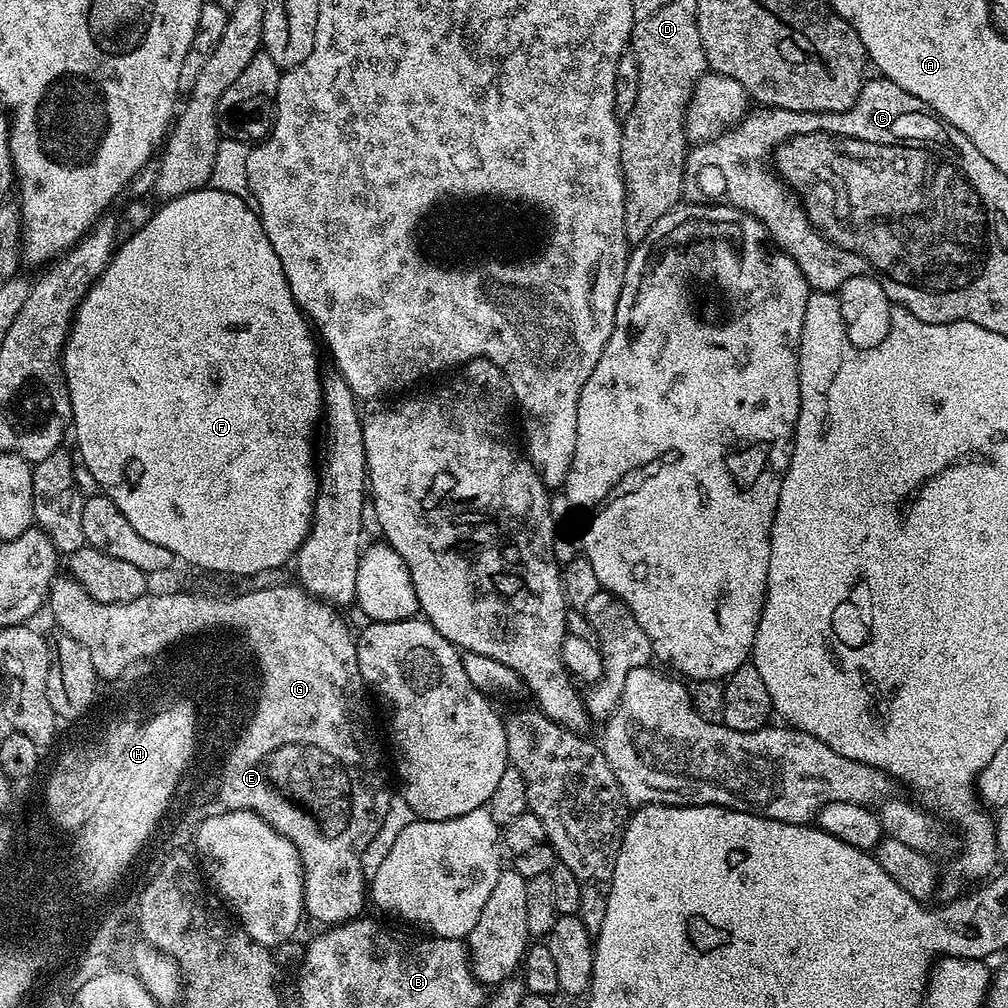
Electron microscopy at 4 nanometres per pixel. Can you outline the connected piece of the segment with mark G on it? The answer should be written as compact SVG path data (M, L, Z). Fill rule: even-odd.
M71 574L57 575L52 581L50 591L46 596L46 604L52 607L52 616L60 623L59 627L63 631L69 632L75 640L81 640L85 648L94 653L95 663L99 671L104 676L117 673L125 661L135 657L145 656L145 653L156 652L157 648L165 645L166 642L176 640L176 637L195 629L205 629L208 631L208 624L220 624L220 620L228 620L228 624L236 624L236 628L244 628L248 632L248 640L252 640L252 648L260 652L260 664L264 664L264 700L260 700L260 712L256 712L256 720L252 720L252 728L248 728L246 734L241 738L270 738L276 740L274 746L280 748L286 746L284 750L284 772L286 772L286 804L284 804L284 820L278 820L278 834L282 834L297 850L300 855L300 865L304 868L304 910L305 913L320 923L320 926L331 926L342 924L346 920L355 920L361 915L366 904L366 873L360 867L360 853L378 834L378 826L382 818L388 812L390 795L388 796L388 780L384 777L384 760L380 757L380 744L376 741L376 728L372 725L372 712L368 709L368 700L364 697L366 685L364 675L358 666L358 654L356 653L356 636L348 629L348 624L339 616L337 609L331 603L313 596L304 588L292 584L280 584L277 588L256 588L253 592L244 592L241 596L199 596L196 592L156 592L145 594L117 604L104 604L102 601L95 600L92 595L73 577Z

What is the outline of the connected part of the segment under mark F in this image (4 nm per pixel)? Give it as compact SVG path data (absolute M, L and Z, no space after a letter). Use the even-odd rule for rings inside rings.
M205 186L198 192L188 192L161 203L153 211L150 222L115 249L105 272L85 294L72 319L63 355L76 444L89 474L100 487L97 489L115 502L118 510L126 514L126 522L130 522L142 538L166 546L166 550L196 568L226 572L230 576L256 576L259 572L280 568L297 555L307 538L315 514L318 485L318 466L316 470L312 461L312 435L324 411L322 363L316 357L317 337L307 315L296 303L284 273L284 263L265 234L259 215L248 209L244 199L243 195Z

